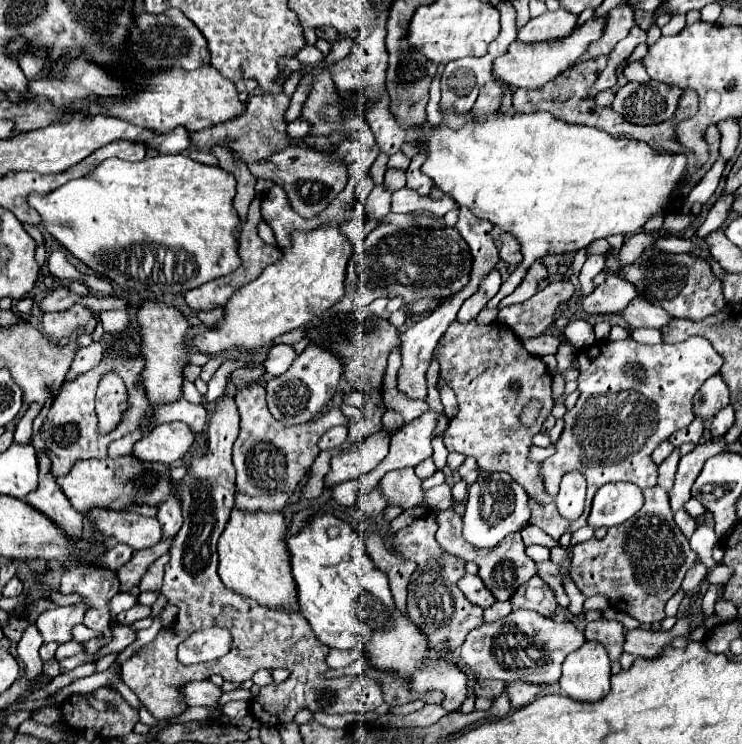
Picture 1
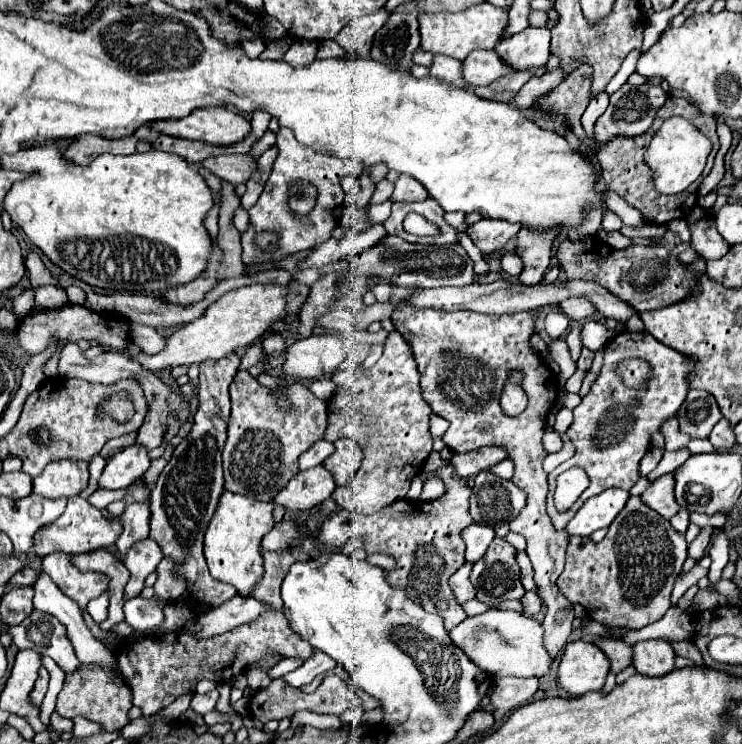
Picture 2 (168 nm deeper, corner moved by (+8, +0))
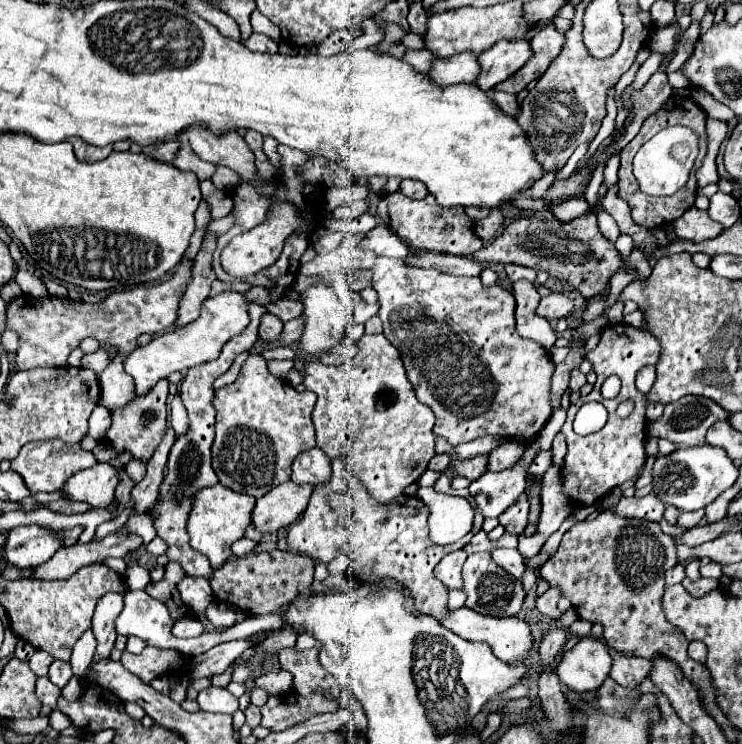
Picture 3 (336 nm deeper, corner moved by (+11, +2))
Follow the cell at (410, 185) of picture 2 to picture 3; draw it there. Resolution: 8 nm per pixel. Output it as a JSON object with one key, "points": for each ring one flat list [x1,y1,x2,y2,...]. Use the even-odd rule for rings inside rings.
{"points":[[405,179,400,183,400,191,410,197,410,199,422,199,424,195,428,195,428,189,424,183,418,180]]}

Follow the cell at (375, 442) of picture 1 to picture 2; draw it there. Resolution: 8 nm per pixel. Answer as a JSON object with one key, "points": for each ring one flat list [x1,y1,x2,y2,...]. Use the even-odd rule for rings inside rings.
{"points":[[323,465,301,471,295,475,279,495,275,495,273,503,285,507,287,511,307,511,323,501,329,499,329,495,335,489,335,481,331,479,331,473]]}

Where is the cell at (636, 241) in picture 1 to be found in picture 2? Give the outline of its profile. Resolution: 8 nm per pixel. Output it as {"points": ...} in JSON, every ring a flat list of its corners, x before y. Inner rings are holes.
{"points":[[391,285,389,303,395,305,391,321,395,329,411,345,417,369,421,373,421,393,435,415,447,419,451,425,443,435,443,443,455,453,475,451,485,445,503,447,509,459,515,463,513,483,527,493,527,505,509,523,511,531,521,533,527,539,527,555,533,563,537,595,547,607,541,627,545,631,543,645,551,659,555,659,567,645,571,635,573,605,559,593,555,581,565,565,565,549,569,543,567,531,557,531,545,511,547,497,547,473,543,471,543,459,547,451,541,445,545,421,549,409,557,401,559,379,547,371,543,357,533,353,529,339,533,335,535,317,529,311,481,315,475,311,441,311,441,309,417,309,409,299,419,291,413,287],[511,367,521,373,519,385,529,397,527,409,517,417,509,417,501,411,499,399,511,373]]}

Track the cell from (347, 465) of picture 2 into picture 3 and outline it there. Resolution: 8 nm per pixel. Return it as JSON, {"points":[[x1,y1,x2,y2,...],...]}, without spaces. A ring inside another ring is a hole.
{"points":[[336,457,336,461,332,461,330,481,320,485,320,489,314,489,302,519,288,529,288,547,294,553,308,555,314,561,322,561,322,563,330,563,340,551,344,551,350,557,348,569,352,573,356,573,356,577,360,581,380,581,382,577,394,577,400,585,404,585,410,591,418,611,434,615,440,621,450,613,450,609,446,605,448,589,446,589,446,585,442,585,442,581,438,581,434,577,434,567,442,561,444,555,448,555,456,549,462,549,482,529,484,515,480,513,480,509,476,507,476,501,470,497,470,493,466,489,462,489,462,491,452,489,450,477,444,471,436,479,436,489,442,493,448,493,448,495,464,497,476,513,472,531,466,537,462,537,458,543,444,545,444,547,430,541,430,537,428,537,428,513,430,511,420,499,400,495,392,503,372,501,370,495,366,493,364,485,354,475,350,475,348,469,344,467,344,461,340,461,340,457],[330,493,350,493,352,495,354,511,350,517,340,517,340,515,332,513,332,507,328,505]]}

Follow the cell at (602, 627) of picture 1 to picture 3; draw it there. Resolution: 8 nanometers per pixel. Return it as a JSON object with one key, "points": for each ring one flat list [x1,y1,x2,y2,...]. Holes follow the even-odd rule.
{"points":[[612,653,612,671,610,677,624,687,636,687,652,669,652,661,642,657,626,657,624,653]]}

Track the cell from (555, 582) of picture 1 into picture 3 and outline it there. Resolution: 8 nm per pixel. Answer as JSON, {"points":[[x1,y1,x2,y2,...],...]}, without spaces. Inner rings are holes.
{"points":[[494,549,492,551,492,559,506,569,508,573,512,573,516,579,522,579,526,565,524,565,524,557,518,549]]}

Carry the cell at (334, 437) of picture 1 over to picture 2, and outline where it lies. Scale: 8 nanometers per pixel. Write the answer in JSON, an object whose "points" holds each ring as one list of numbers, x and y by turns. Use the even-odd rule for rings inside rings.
{"points":[[321,439,319,443,315,443,309,451,305,451,305,453,299,457,299,469,305,471,305,469,311,469,311,467,321,465,333,451,335,451,333,443,327,443,325,439]]}

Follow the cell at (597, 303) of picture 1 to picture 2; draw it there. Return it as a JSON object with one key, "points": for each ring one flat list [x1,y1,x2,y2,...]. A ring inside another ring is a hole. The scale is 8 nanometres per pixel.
{"points":[[565,299,557,307,559,307,559,311,563,311,567,317,571,317,575,321,585,321,585,317,591,317,595,313,595,307,591,307,591,303,587,303,587,299]]}

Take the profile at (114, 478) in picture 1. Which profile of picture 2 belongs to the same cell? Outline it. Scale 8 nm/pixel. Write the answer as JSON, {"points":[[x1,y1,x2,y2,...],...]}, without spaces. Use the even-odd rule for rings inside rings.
{"points":[[57,459,49,463,39,477,33,479,33,493,45,495,51,499,57,497,75,497,79,495,89,481,87,461,77,459]]}

